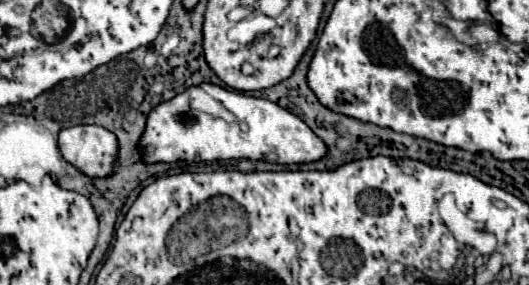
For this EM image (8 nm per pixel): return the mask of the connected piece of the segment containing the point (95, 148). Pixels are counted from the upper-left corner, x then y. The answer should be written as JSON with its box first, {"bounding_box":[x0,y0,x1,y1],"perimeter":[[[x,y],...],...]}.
{"bounding_box":[59,126,117,178],"perimeter":[[[71,126],[59,132],[59,150],[63,158],[91,178],[111,174],[117,162],[117,138],[103,126]]]}

